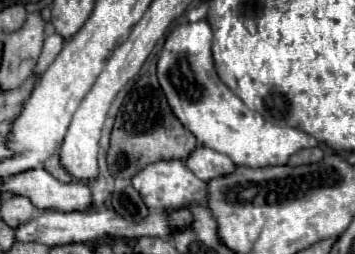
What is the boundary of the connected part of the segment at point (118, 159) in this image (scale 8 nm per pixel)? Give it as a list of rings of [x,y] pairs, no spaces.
[[[155,65],[135,81],[133,89],[127,93],[115,125],[111,133],[111,145],[107,151],[107,165],[113,177],[131,179],[149,163],[157,163],[161,159],[187,159],[189,153],[197,147],[195,137],[179,123],[175,113],[171,111],[163,89],[155,77]]]

